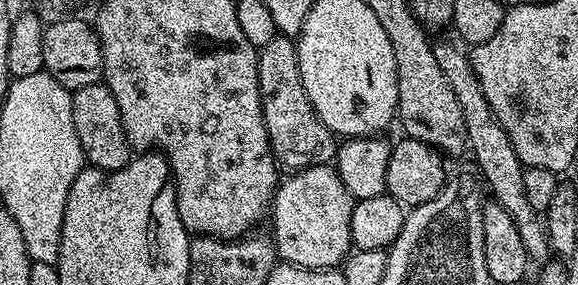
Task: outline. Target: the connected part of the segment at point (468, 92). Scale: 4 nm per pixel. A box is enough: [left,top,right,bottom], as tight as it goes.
[432,40,551,263]

